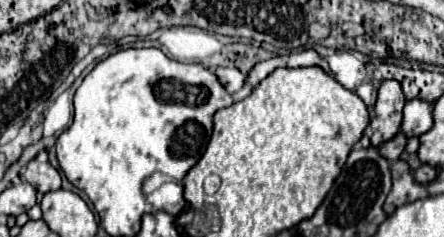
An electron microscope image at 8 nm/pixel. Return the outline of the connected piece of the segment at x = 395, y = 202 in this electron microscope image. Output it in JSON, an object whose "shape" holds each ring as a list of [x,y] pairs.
{"shape":[[[396,160],[392,162],[392,190],[384,202],[384,212],[392,214],[398,206],[414,202],[418,198],[426,198],[426,188],[414,182],[412,170],[406,162]]]}

